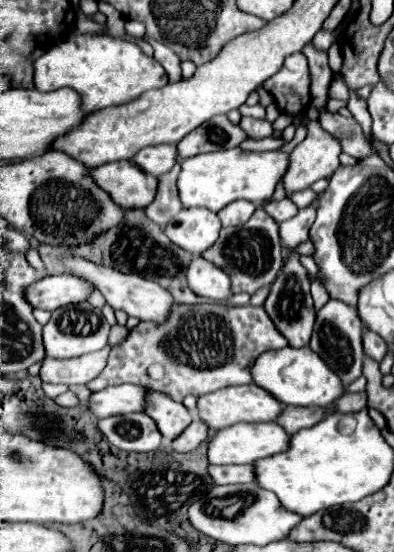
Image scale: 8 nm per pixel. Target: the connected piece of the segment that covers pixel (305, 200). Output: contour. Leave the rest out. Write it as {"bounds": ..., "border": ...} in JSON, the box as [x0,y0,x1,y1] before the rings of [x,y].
{"bounds":[288,189,314,207],"border":[[[304,189],[304,191],[296,191],[294,195],[288,195],[288,197],[290,197],[292,203],[296,203],[296,207],[306,207],[306,205],[312,203],[312,199],[314,199],[314,191]]]}

